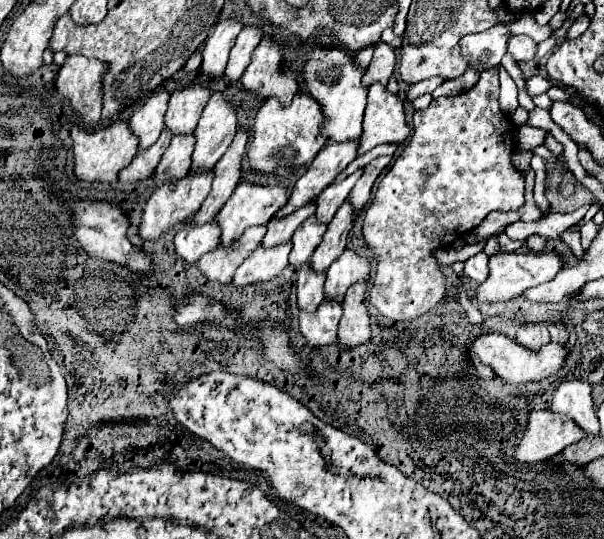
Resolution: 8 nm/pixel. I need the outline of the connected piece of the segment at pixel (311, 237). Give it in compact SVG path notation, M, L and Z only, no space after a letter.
M308 217L308 221L304 221L304 225L300 225L300 229L296 229L294 237L292 237L292 253L290 253L290 263L294 267L302 267L304 261L308 261L308 257L312 257L314 249L320 245L322 235L326 231L326 225L320 225L316 221L316 217Z

